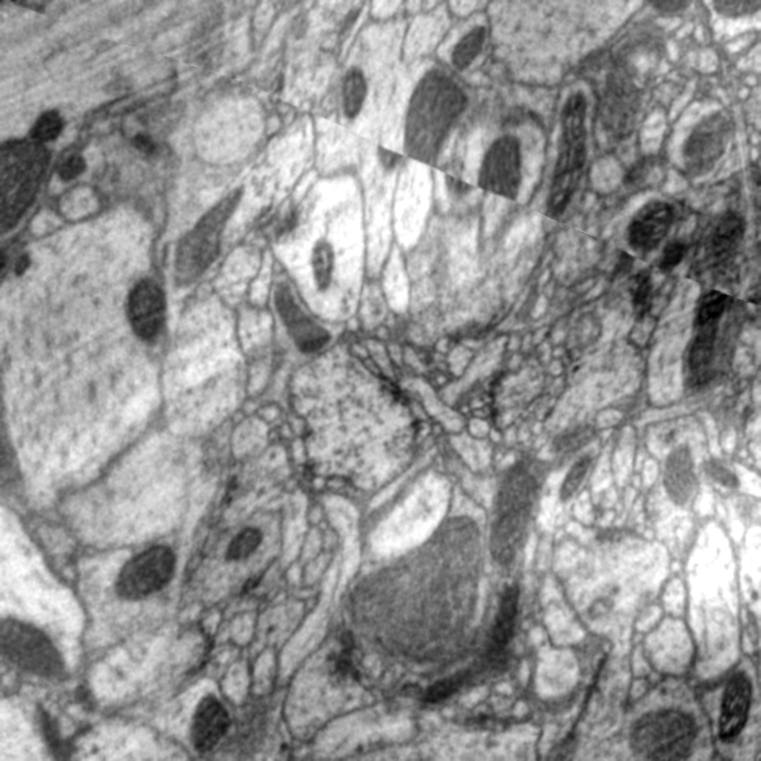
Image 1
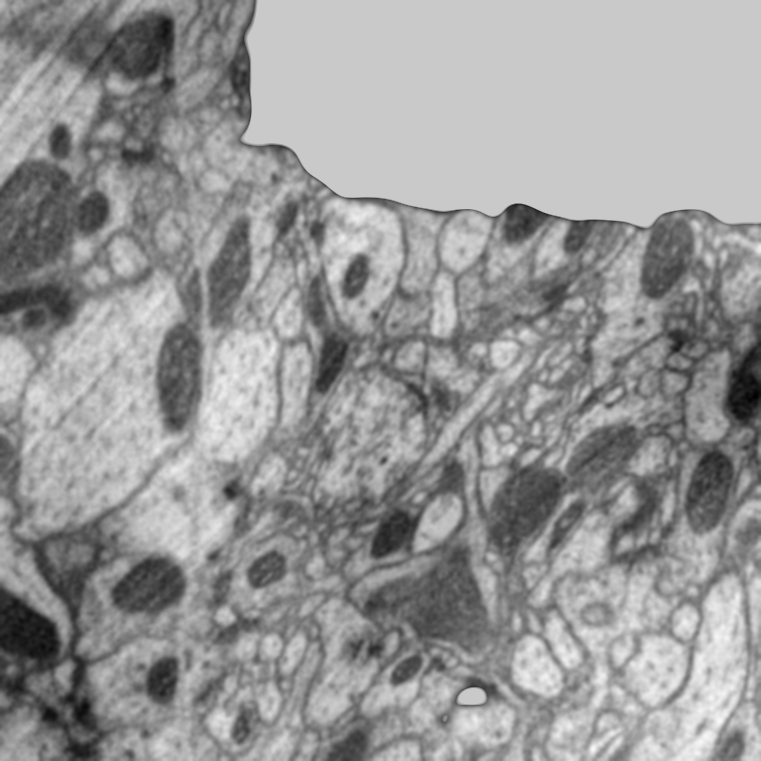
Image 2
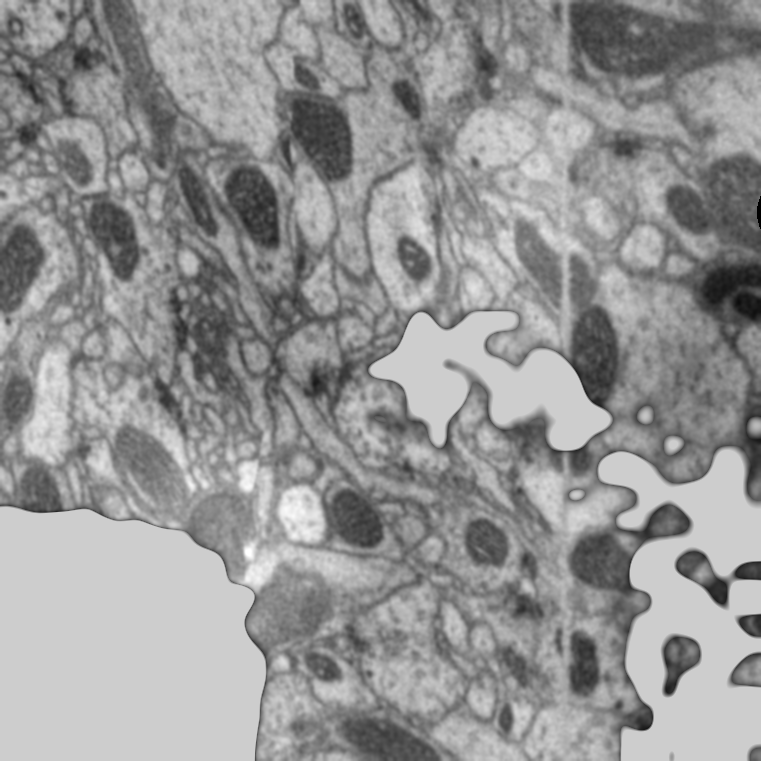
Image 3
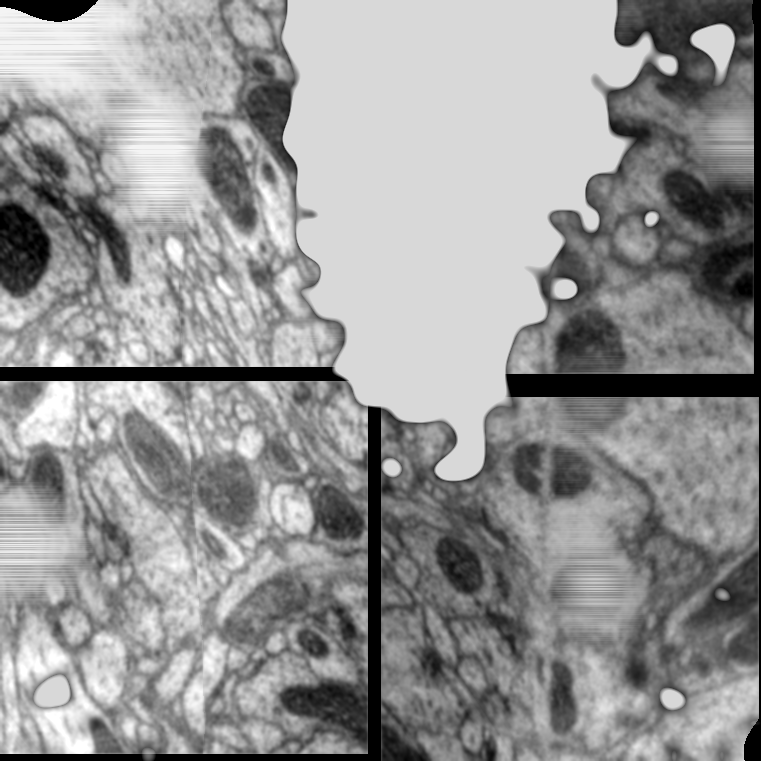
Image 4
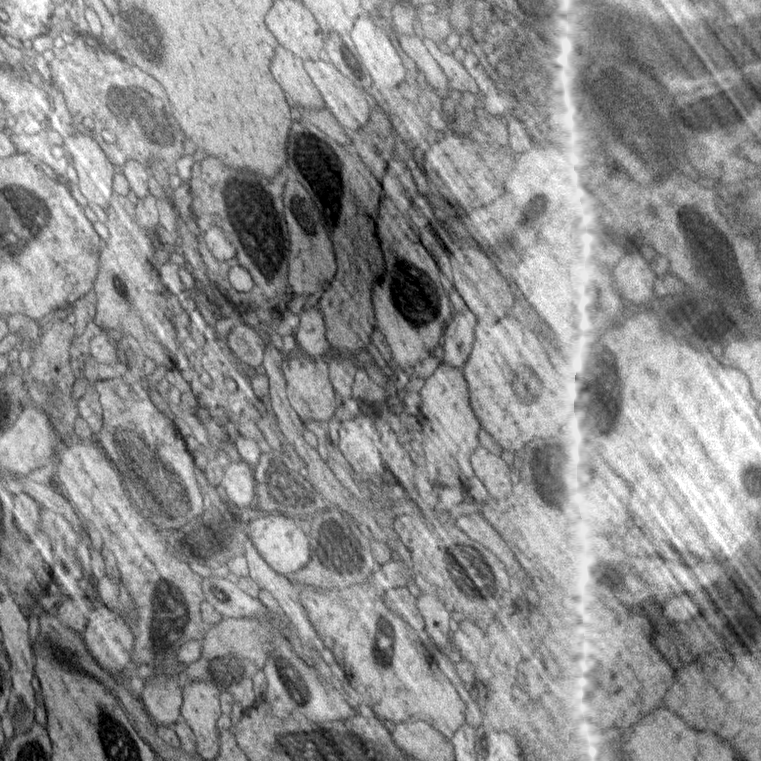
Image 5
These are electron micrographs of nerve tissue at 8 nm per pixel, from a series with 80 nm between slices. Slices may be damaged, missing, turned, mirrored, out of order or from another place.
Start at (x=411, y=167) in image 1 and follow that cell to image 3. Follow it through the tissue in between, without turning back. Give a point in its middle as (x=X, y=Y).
(x=316, y=217)

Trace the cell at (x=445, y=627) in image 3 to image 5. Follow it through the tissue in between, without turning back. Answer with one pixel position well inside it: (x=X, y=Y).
(x=437, y=619)

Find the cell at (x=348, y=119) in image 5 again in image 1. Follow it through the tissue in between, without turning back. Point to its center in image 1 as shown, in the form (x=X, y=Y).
(x=423, y=32)

